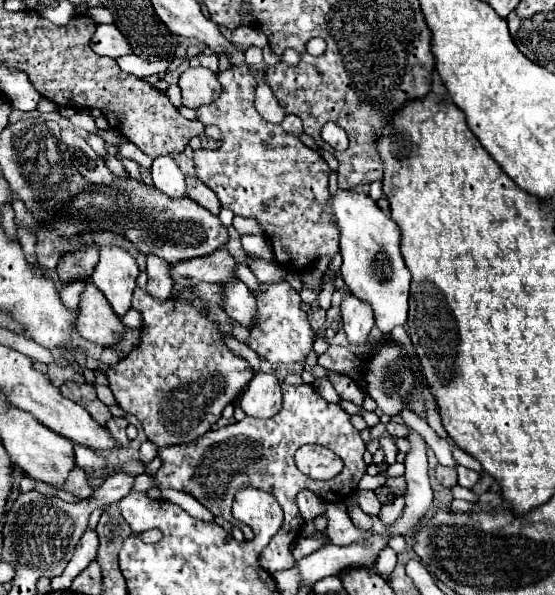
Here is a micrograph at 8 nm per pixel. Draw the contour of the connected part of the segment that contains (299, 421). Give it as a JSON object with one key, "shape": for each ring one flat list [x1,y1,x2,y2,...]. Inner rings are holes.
{"shape":[[282,384,284,404,282,410,270,420,260,420,246,416,242,422,234,422,220,430,210,430,202,438,184,446,164,446,158,448,158,458,162,460,156,472,156,486,160,490,172,488,194,496,202,506,206,506,214,516,222,516,230,524,238,526,232,516,232,500,238,490,244,488,264,488,272,492,284,510,284,524,278,534,270,540,270,546,260,554,260,566,270,574,278,570,288,570,296,564,292,556,292,544,304,524,304,518,296,506,296,494,309,489,326,502,344,502,350,492,356,490,360,478,366,474,366,464,362,454,366,450,358,430,350,424,350,416,340,404,328,404,310,384,290,386],[302,444,328,446,344,460,344,470,338,482,316,482,306,478,294,462,294,454]]}

